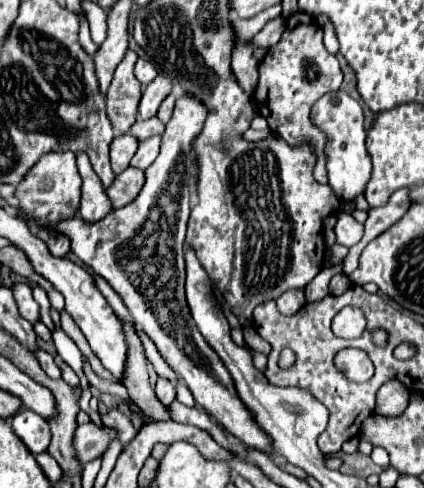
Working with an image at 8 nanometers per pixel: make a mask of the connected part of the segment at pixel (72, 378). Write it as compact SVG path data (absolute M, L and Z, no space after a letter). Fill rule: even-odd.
M53 354L53 360L55 360L57 366L61 368L61 372L63 372L63 380L65 380L69 386L79 386L79 376L69 368L69 364L65 364L63 358L61 358L59 354Z

